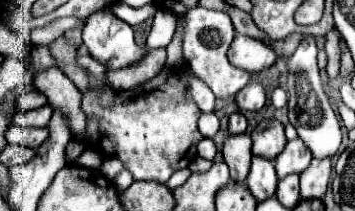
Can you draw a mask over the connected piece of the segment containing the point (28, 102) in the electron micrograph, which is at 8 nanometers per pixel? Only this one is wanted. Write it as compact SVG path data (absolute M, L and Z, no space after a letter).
M30 90L30 92L24 92L18 96L16 100L16 110L18 112L28 112L28 110L34 110L34 108L40 108L40 106L46 106L48 100L44 94L36 92L36 90Z

